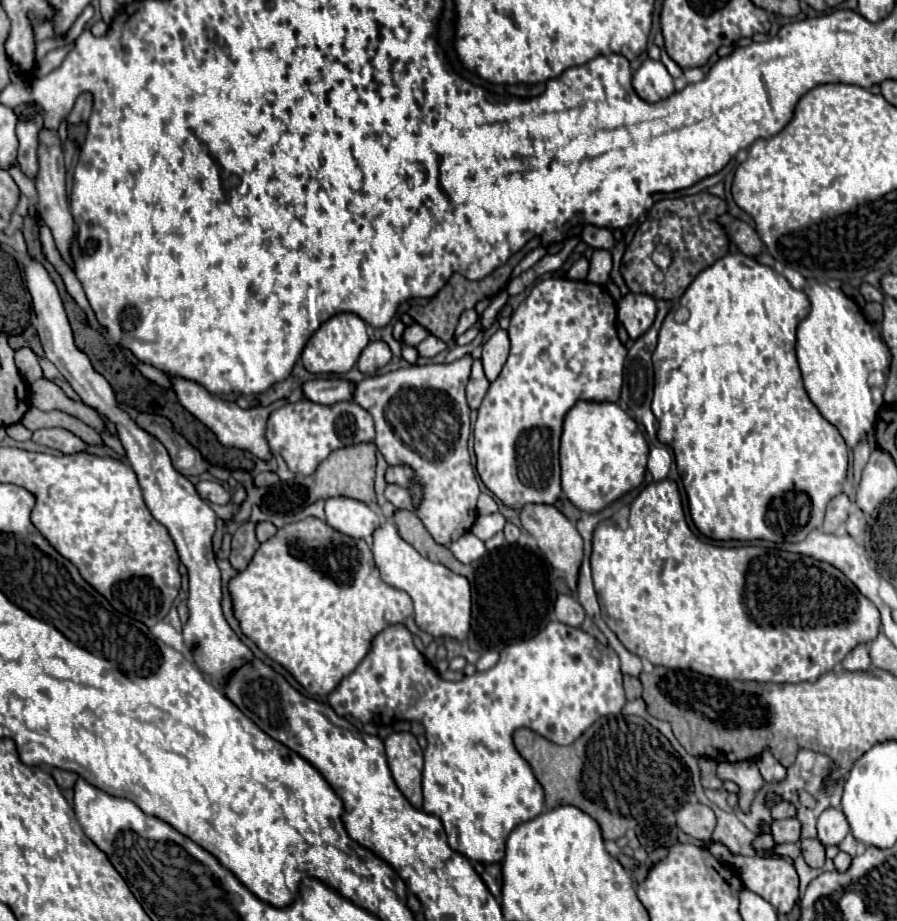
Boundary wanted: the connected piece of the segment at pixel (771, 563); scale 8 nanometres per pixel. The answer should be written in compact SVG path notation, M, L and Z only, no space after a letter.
M672 479L664 481L652 481L648 483L640 495L630 503L630 515L628 515L628 527L622 529L614 521L602 521L594 529L592 537L592 557L590 557L590 569L594 579L594 589L598 595L598 603L602 609L602 617L606 625L616 633L616 637L630 649L630 653L636 653L638 657L646 657L652 665L662 665L670 669L690 669L714 679L732 681L732 679L744 679L744 681L758 681L758 683L802 683L802 681L816 681L822 673L828 673L834 669L836 663L840 663L848 651L852 651L860 643L870 643L880 633L880 613L876 605L866 599L854 583L836 567L830 563L816 561L808 555L788 553L782 549L766 549L758 545L748 547L716 547L700 541L686 525L686 517L682 511L682 501L678 493L678 485Z

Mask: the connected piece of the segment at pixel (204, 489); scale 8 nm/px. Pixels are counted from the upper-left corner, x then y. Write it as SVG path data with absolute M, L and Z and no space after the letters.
M200 481L196 485L196 491L202 499L208 499L216 505L226 505L226 503L232 503L232 495L216 481Z

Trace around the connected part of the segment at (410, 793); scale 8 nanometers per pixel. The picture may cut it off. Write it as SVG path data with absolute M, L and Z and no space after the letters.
M392 733L386 741L386 757L402 795L422 809L422 749L412 733Z

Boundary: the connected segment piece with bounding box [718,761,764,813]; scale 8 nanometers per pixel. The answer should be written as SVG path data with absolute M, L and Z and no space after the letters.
M736 761L718 765L718 777L730 779L739 787L738 805L745 813L749 812L750 803L754 801L756 793L762 789L764 779L754 761Z

